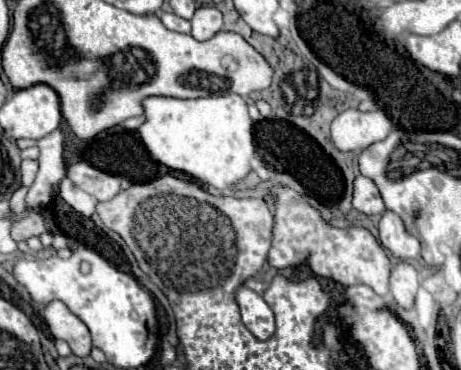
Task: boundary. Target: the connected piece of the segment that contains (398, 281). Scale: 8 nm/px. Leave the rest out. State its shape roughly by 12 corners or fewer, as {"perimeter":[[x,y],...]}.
{"perimeter":[[398,261],[390,273],[390,293],[412,307],[420,287],[418,269]]}

